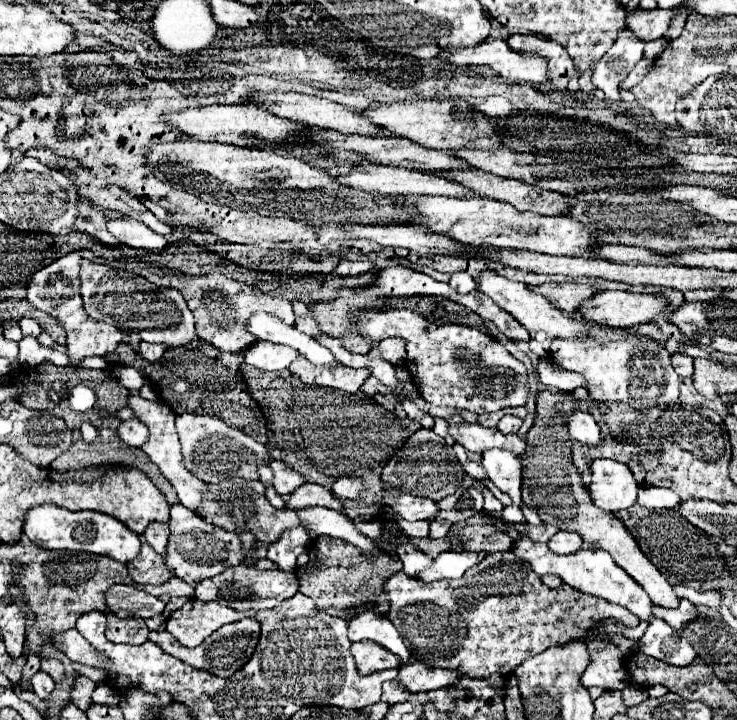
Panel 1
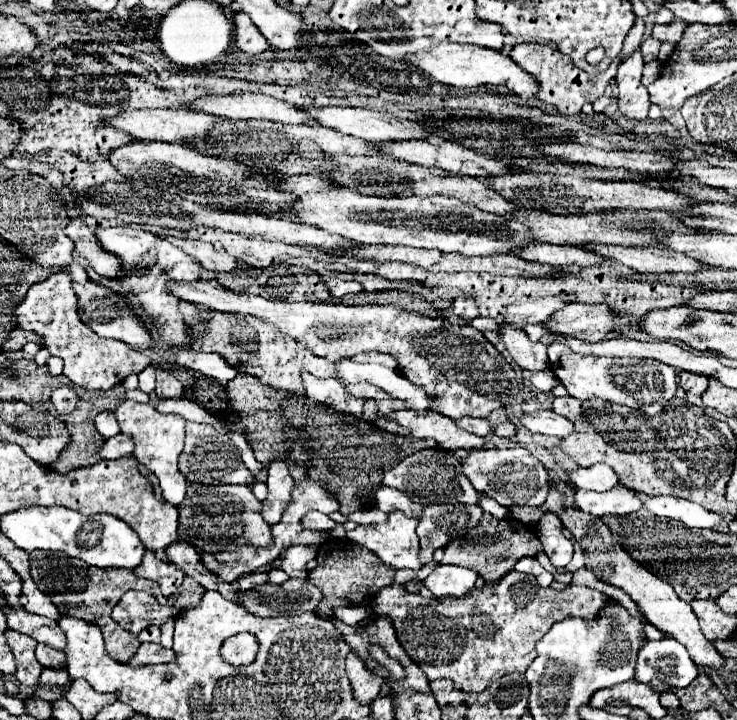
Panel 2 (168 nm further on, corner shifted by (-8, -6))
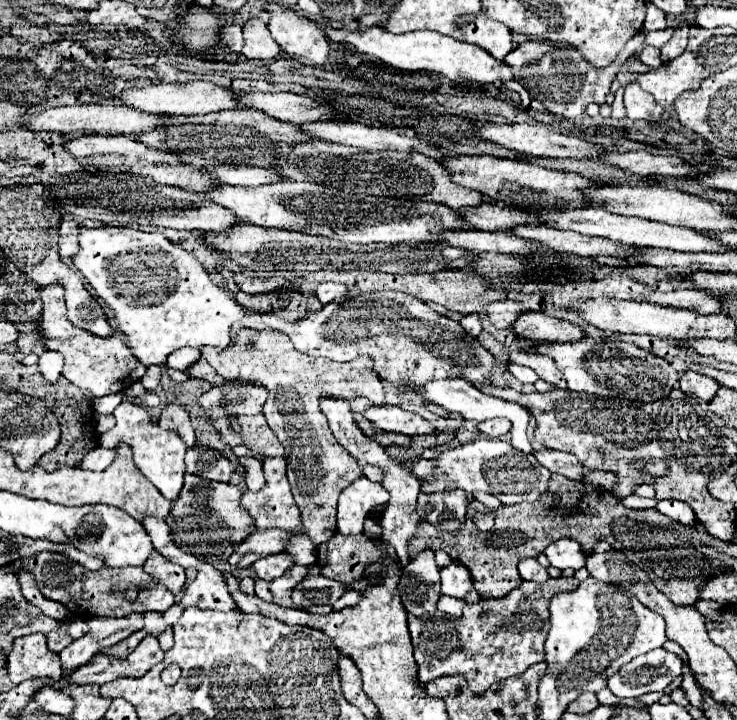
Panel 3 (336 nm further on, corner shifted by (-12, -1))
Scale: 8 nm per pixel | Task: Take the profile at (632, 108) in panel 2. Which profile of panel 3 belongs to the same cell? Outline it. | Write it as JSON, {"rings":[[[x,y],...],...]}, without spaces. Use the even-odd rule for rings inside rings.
{"rings":[[[636,81],[626,85],[624,93],[624,107],[626,107],[626,117],[630,119],[644,119],[644,121],[658,121],[664,109],[654,101],[654,97],[640,89]]]}

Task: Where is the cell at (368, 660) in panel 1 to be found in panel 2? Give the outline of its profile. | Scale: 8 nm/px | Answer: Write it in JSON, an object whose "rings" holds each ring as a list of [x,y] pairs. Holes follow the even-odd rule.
{"rings":[[[356,654],[346,656],[346,674],[352,682],[352,692],[360,704],[372,704],[382,688],[382,678],[366,670],[364,662]]]}

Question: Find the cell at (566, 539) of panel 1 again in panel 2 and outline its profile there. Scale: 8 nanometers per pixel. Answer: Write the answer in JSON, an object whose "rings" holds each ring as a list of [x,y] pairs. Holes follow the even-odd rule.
{"rings":[[[546,512],[538,526],[536,526],[538,538],[544,546],[546,556],[550,558],[554,568],[564,568],[574,554],[574,546],[572,542],[562,534],[562,522],[554,512]]]}

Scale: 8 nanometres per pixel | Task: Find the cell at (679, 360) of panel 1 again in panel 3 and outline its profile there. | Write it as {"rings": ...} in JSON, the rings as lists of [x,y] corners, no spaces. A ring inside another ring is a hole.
{"rings":[[[686,371],[682,377],[680,377],[680,389],[688,395],[696,395],[704,401],[710,401],[714,395],[716,395],[716,389],[718,389],[718,383],[712,381],[710,377],[704,377],[700,373],[694,373],[694,371]]]}

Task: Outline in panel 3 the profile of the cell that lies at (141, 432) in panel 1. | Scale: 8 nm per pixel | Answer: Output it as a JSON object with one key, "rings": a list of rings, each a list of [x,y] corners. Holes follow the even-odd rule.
{"rings":[[[94,447],[94,449],[90,449],[90,451],[84,455],[80,467],[92,469],[92,471],[102,471],[102,469],[106,469],[106,467],[114,461],[114,457],[116,457],[116,449]]]}

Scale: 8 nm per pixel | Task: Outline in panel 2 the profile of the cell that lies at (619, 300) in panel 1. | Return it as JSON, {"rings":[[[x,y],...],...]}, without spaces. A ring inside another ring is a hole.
{"rings":[[[568,304],[554,312],[542,326],[552,334],[580,338],[582,342],[598,342],[614,330],[620,314],[608,310],[606,304]]]}

